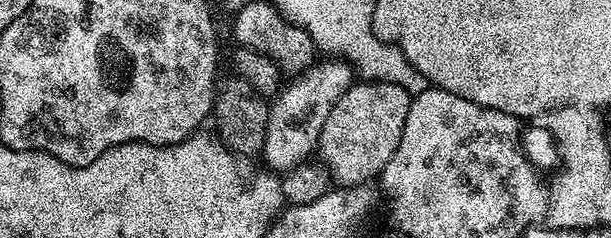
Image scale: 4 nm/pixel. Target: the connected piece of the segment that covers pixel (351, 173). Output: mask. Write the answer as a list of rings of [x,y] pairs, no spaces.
[[[365,81],[354,83],[331,107],[327,123],[317,140],[320,160],[338,186],[361,187],[376,178],[387,167],[389,160],[403,139],[411,95],[395,83]]]

